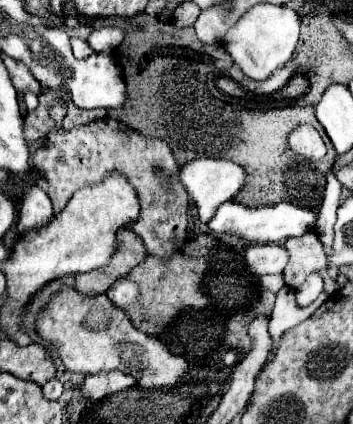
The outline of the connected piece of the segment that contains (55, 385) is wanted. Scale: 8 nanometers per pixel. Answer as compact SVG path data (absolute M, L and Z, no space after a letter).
M58 378L48 380L48 384L44 386L44 396L46 396L48 400L58 400L60 394L62 394L62 382L60 382Z

